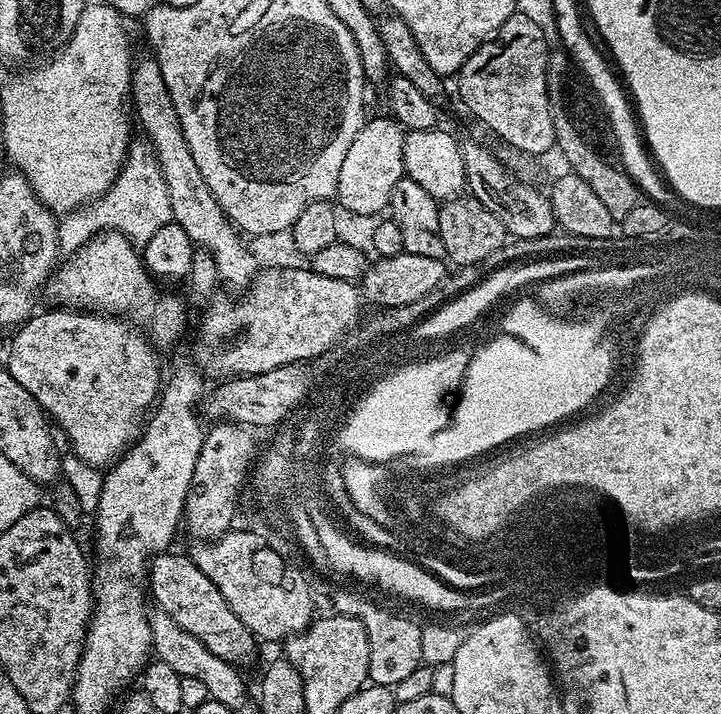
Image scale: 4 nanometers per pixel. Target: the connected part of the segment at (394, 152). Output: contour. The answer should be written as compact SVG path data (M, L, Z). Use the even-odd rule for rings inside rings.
M391 115L376 116L365 119L364 125L354 134L354 142L350 142L350 150L346 150L346 158L342 162L342 170L338 173L338 190L335 199L340 200L339 207L353 212L356 216L372 216L376 218L385 211L390 202L390 194L394 194L394 186L405 179L403 166L403 140L405 129Z

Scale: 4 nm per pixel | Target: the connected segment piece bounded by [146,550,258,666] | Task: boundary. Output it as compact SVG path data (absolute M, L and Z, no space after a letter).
M176 550L161 552L148 565L146 588L151 599L152 596L156 599L155 607L170 614L170 618L174 618L174 622L178 622L178 626L182 626L186 634L194 634L194 638L198 638L198 642L202 642L206 650L218 654L218 658L244 666L255 654L258 647L256 637L250 630L246 630L246 626L242 626L242 622L238 622L238 614L234 614L230 606L226 606L226 598L218 594L218 586L214 586L214 582L210 582L210 578L206 578L202 570L198 570L191 555L179 556Z

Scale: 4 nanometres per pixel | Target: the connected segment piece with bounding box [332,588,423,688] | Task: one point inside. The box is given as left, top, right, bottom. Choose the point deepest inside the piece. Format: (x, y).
(395, 649)

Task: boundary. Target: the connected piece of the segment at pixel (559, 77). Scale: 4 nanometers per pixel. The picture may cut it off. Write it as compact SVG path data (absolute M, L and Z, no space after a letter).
M556 55L548 62L548 101L554 118L556 148L564 155L570 171L582 178L582 182L586 182L586 186L590 186L594 194L598 194L606 210L610 210L613 221L627 221L634 206L641 203L642 193L623 168L616 142L612 137L611 126L604 112L598 107L597 101L590 98L588 81L577 67L568 64L567 66L564 65L563 58Z

